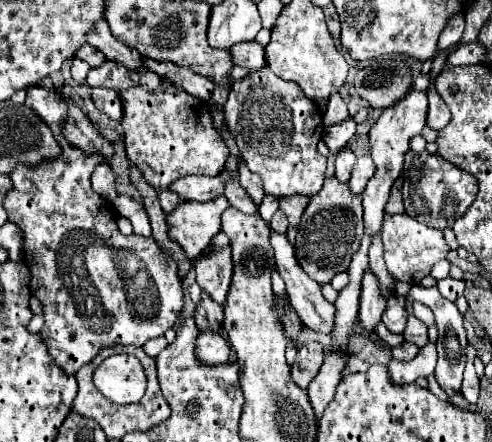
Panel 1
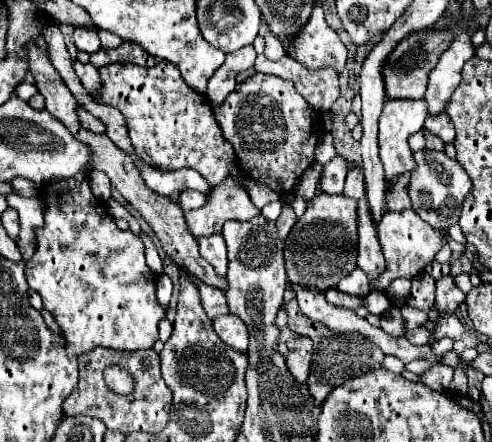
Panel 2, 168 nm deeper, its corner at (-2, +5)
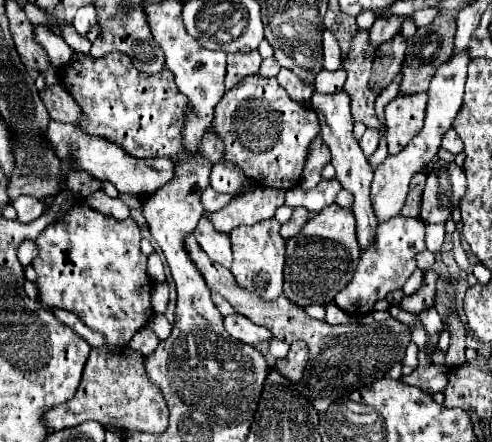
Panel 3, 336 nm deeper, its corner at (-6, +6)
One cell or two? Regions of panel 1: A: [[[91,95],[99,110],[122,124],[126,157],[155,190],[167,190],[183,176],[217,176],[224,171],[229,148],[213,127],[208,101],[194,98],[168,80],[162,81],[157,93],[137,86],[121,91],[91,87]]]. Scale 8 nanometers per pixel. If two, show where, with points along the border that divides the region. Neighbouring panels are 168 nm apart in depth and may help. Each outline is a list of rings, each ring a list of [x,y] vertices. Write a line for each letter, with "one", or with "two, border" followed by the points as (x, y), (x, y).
A: two, border (119, 91), (118, 96), (123, 111), (120, 123)

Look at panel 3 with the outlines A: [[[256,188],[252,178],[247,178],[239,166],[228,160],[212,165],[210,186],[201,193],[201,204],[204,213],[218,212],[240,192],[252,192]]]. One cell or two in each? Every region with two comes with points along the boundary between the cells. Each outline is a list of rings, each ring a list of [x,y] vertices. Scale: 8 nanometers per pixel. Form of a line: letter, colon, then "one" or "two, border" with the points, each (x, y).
A: two, border (210, 185), (221, 193), (238, 193)

